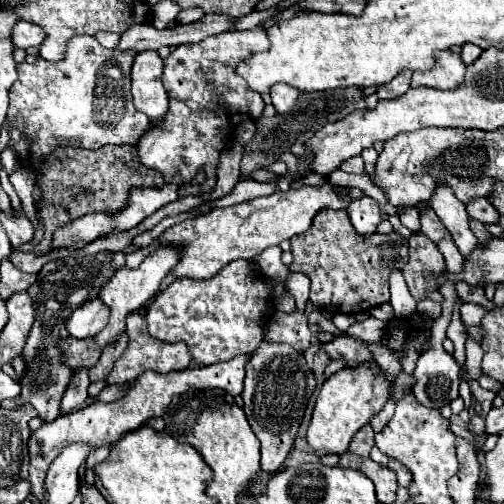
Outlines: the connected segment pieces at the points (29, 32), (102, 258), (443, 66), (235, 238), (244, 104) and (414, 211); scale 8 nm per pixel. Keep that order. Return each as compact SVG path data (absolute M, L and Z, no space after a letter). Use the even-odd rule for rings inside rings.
M18 21L12 29L12 43L18 49L28 49L28 47L38 47L42 43L42 39L46 37L44 29L40 29L38 25L26 23L26 21Z
M102 251L98 255L92 255L92 257L60 257L60 259L52 259L50 263L46 263L42 267L42 271L38 273L34 285L28 289L30 293L30 299L34 301L34 313L36 313L36 321L32 325L32 331L28 335L28 341L26 341L26 347L22 351L22 359L26 363L26 371L22 373L22 379L20 379L20 387L22 387L22 393L18 395L18 403L30 403L36 411L38 411L38 417L44 421L44 423L50 423L54 421L58 415L60 415L60 399L70 383L70 377L72 377L72 369L64 365L64 353L60 351L60 341L68 337L68 331L66 331L66 321L70 319L70 313L88 301L88 291L92 287L102 287L108 279L112 277L112 257Z
M452 51L438 53L436 65L430 71L414 71L412 75L412 87L432 87L432 89L458 89L464 81L466 67L460 59L460 55Z
M326 181L318 187L300 187L290 191L276 191L268 197L256 197L252 201L244 201L226 209L212 209L208 215L186 219L170 229L166 229L152 247L146 249L162 249L162 247L178 247L180 259L178 265L170 271L176 279L210 279L222 267L236 259L254 259L270 245L280 245L280 241L290 239L308 231L314 215L324 209L344 209L350 201L344 201L336 195L336 189Z
M262 29L250 31L226 31L206 37L194 45L176 47L164 59L164 87L170 97L170 109L166 121L154 123L136 149L144 167L160 171L166 183L178 185L180 199L206 195L216 187L218 155L226 145L226 137L242 121L254 121L264 109L264 101L254 93L242 77L234 73L234 67L248 55L268 49L268 37ZM204 171L204 181L194 185L196 175Z
M417 208L405 209L399 214L400 217L405 217L405 226L412 232L420 230L420 211Z

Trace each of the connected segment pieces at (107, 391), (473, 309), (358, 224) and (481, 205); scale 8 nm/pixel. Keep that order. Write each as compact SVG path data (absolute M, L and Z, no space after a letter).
M106 385L100 391L100 395L96 397L96 401L100 401L100 403L112 403L112 401L120 399L124 395L124 391L126 391L126 385Z
M464 303L460 308L461 320L466 327L479 325L487 312L485 308L473 303Z
M360 197L360 199L354 199L350 205L348 205L348 217L354 225L354 229L360 233L360 235L372 235L376 225L380 223L380 209L378 209L378 203L370 197Z
M474 199L472 203L466 205L466 209L468 209L468 215L472 219L478 219L478 221L488 223L488 225L498 223L498 219L500 219L500 213L494 211L490 199Z

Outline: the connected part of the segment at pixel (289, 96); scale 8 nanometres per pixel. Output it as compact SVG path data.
M274 85L270 97L276 113L288 113L298 99L298 89L290 89L290 85Z

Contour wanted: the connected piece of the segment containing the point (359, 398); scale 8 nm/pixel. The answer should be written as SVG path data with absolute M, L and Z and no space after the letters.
M366 365L356 369L348 369L348 367L340 369L330 379L326 379L320 389L314 415L306 433L308 445L314 451L322 451L322 453L340 455L348 451L352 437L384 407L388 395L390 395L390 383L386 381L386 375L382 371L376 375Z

